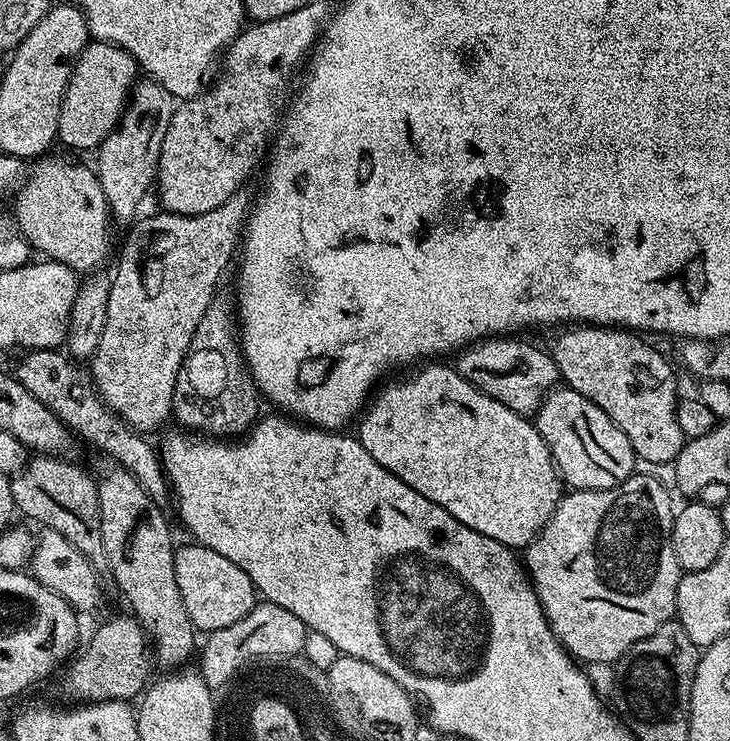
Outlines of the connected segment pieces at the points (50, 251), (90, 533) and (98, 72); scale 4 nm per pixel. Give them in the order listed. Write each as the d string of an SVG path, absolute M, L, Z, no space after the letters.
M45 155L31 165L21 185L14 193L16 212L14 219L20 233L41 257L57 260L58 263L73 268L78 274L92 274L96 268L112 252L112 227L106 194L102 194L102 186L95 171L76 160L67 160L64 156Z
M60 454L33 455L21 472L11 477L19 515L37 520L41 529L64 535L95 569L107 569L106 546L102 546L97 477L91 476L82 465L64 459L68 458Z
M101 40L87 44L76 59L62 98L56 131L59 143L68 148L99 148L115 132L137 79L138 65L129 52Z

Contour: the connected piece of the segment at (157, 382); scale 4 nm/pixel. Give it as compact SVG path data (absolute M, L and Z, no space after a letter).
M241 190L235 192L230 198L226 198L226 202L222 202L222 206L218 206L214 210L210 210L206 214L198 214L197 216L176 216L172 212L163 210L157 211L157 216L148 216L137 219L131 225L132 233L128 236L128 241L124 244L124 250L120 254L120 261L116 264L116 276L111 277L112 285L110 286L110 298L106 306L106 322L102 326L102 338L98 342L95 354L90 358L90 371L92 379L96 382L96 389L100 391L100 397L112 408L123 420L136 429L141 434L149 434L164 419L172 416L172 399L174 398L174 382L178 378L178 370L182 366L184 357L188 354L188 347L194 338L194 334L198 330L198 322L202 322L202 314L206 314L206 310L210 306L210 302L217 295L216 283L220 280L220 275L228 268L228 263L232 260L232 255L237 255L238 245L242 240L242 233L245 224L248 222L248 213L252 211L254 203L253 197L247 196L247 191Z

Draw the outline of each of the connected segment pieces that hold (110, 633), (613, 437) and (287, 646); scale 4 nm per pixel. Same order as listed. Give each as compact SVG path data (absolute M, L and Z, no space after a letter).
M131 614L112 616L83 645L82 651L71 661L72 666L64 678L64 692L72 702L95 702L97 700L123 700L132 702L145 691L149 683L148 671L154 668L154 656L150 651L150 641L144 627Z
M560 386L552 391L536 411L534 423L550 450L561 481L569 489L606 490L626 482L637 471L638 457L630 446L630 438L610 422L591 398L582 398L572 388Z
M258 602L250 610L250 614L246 614L246 618L238 618L234 626L207 633L205 640L208 641L205 644L203 641L198 652L200 677L208 683L209 688L220 690L223 683L228 681L228 676L234 674L237 666L250 658L257 660L262 655L301 655L304 651L305 635L304 623L294 618L290 610L282 610L282 606L277 604Z

